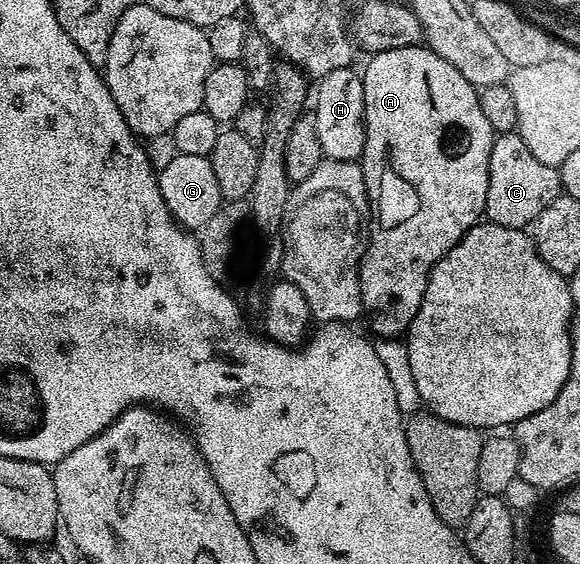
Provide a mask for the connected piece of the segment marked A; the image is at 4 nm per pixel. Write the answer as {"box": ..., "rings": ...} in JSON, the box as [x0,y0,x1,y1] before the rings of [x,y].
{"box":[359,46,497,338],"rings":[[[426,46],[413,48],[394,48],[384,52],[376,52],[370,57],[367,69],[362,69],[361,75],[364,84],[364,150],[361,157],[361,167],[365,186],[367,187],[367,199],[370,211],[375,212],[375,225],[370,225],[369,235],[365,240],[365,247],[361,252],[359,261],[359,285],[361,286],[361,298],[365,320],[371,323],[371,328],[379,338],[399,338],[406,333],[407,328],[413,322],[417,310],[423,301],[425,286],[433,266],[457,242],[469,229],[480,223],[481,217],[487,211],[487,191],[489,190],[489,154],[497,135],[489,126],[485,114],[481,111],[479,94],[474,84],[461,75],[457,66],[449,66],[441,54],[434,52]]]}

